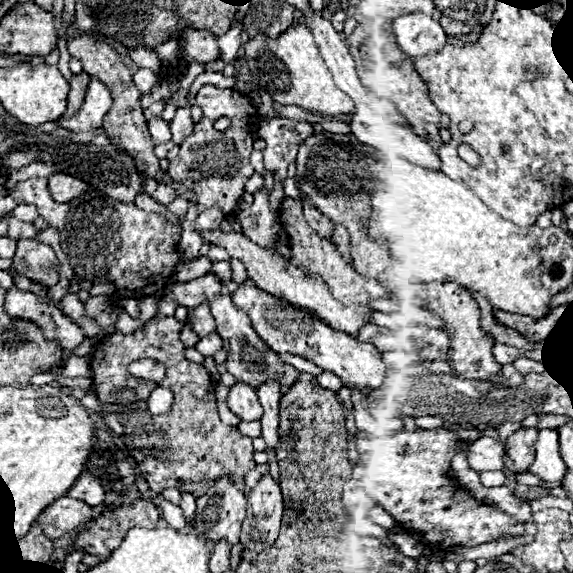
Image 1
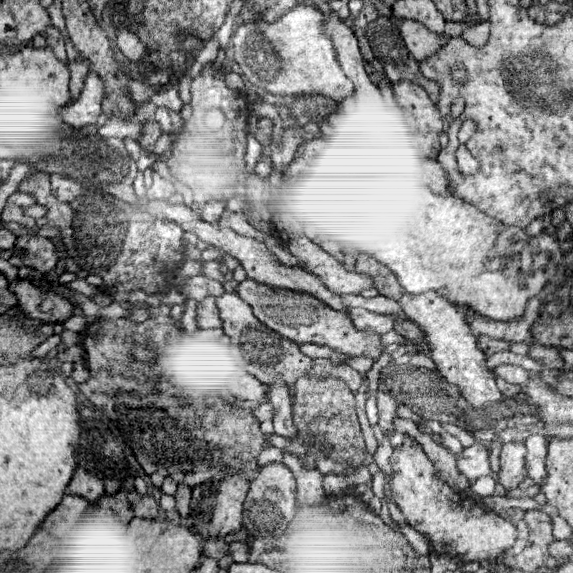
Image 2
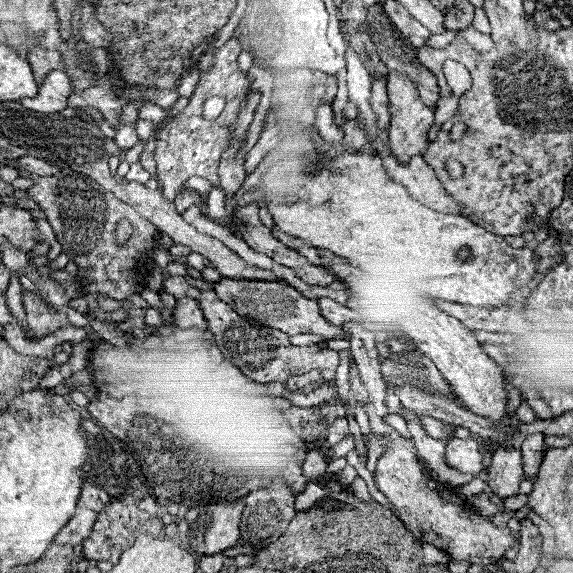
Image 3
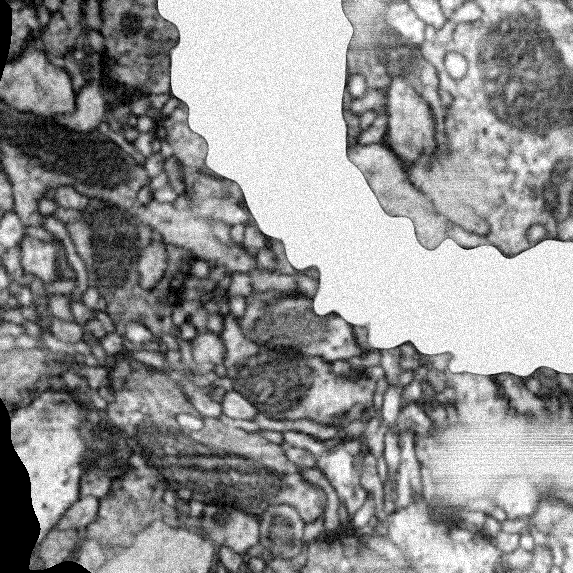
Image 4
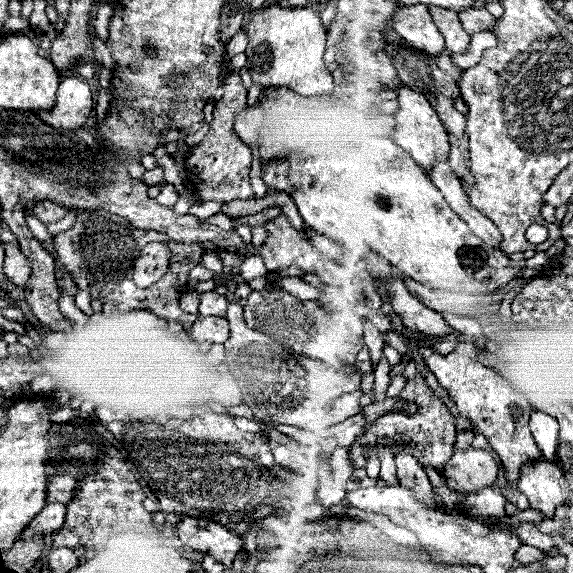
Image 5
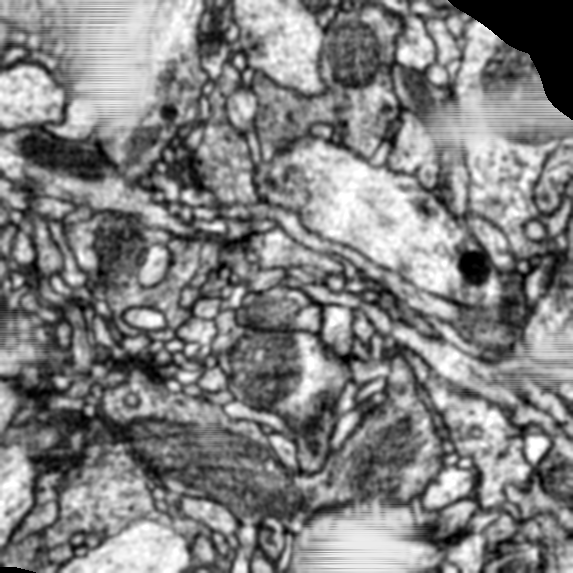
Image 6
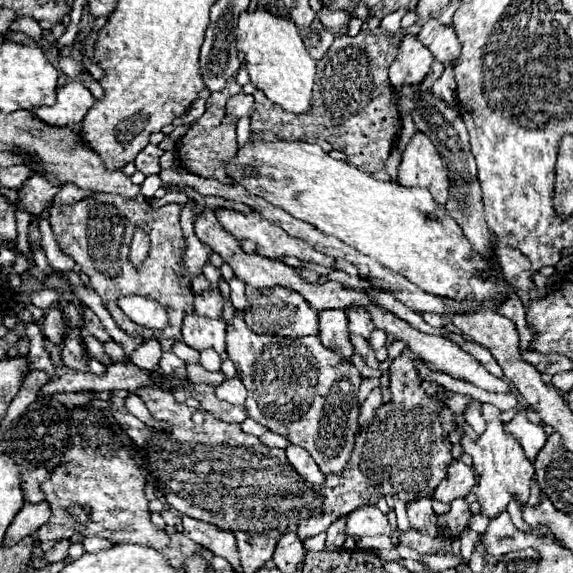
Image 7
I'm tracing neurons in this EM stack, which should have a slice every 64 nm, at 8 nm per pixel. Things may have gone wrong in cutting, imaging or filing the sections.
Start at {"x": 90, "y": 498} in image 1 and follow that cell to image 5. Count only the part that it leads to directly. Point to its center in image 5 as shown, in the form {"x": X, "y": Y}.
{"x": 61, "y": 486}

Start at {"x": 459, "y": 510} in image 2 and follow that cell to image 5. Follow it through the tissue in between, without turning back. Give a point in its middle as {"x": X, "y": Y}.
{"x": 453, "y": 538}

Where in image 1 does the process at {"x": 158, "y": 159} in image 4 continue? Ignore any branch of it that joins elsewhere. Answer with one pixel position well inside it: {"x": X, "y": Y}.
{"x": 160, "y": 131}

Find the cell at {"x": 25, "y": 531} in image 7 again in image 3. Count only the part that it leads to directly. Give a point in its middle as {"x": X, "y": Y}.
{"x": 79, "y": 530}

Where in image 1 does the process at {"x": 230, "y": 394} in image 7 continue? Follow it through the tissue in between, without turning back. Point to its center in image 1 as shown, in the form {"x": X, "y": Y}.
{"x": 244, "y": 402}

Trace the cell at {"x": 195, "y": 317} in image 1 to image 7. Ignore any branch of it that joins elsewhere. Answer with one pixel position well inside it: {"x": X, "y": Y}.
{"x": 199, "y": 332}

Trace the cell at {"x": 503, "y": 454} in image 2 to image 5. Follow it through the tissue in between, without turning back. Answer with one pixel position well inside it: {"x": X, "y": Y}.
{"x": 545, "y": 487}

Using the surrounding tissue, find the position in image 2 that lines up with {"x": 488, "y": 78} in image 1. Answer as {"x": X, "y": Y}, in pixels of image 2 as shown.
{"x": 487, "y": 85}

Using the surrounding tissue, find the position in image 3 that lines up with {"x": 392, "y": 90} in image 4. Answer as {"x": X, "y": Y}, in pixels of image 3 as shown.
{"x": 390, "y": 91}

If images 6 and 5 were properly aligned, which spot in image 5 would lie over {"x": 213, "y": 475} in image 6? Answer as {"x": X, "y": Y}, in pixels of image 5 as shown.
{"x": 212, "y": 497}

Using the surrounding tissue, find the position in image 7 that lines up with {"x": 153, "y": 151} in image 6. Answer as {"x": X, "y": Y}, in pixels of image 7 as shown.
{"x": 141, "y": 134}

